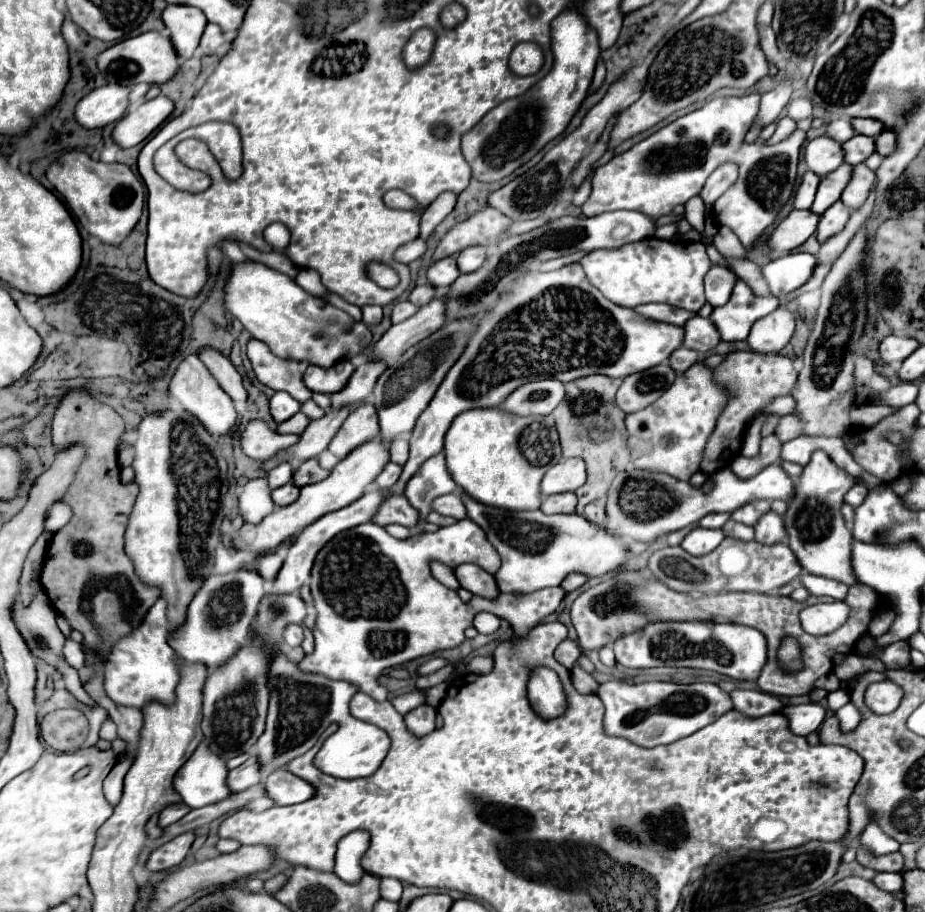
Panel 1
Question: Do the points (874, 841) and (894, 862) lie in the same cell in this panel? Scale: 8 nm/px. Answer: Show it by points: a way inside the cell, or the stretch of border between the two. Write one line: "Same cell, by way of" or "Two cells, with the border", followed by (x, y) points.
Two cells, with the border (859, 848), (864, 849), (866, 850), (866, 852), (872, 854), (872, 856), (877, 857), (890, 855), (891, 853), (896, 853), (897, 851), (900, 851)

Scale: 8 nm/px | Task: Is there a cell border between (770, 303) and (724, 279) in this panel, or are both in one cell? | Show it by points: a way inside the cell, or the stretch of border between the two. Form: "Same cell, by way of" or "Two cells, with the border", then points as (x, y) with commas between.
Two cells, with the border (714, 308), (723, 306), (725, 305), (725, 303), (727, 303), (727, 301), (729, 301), (738, 279)

